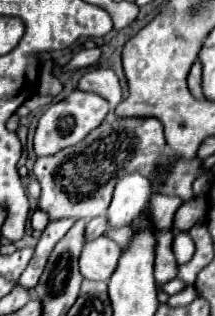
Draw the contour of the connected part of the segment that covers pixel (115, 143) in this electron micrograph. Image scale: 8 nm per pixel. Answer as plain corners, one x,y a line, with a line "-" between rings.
109,114
109,118
77,146
65,148
53,156
37,158
33,174
41,184
39,208
49,214
49,220
91,220
101,216
109,208
117,178
123,178
133,170
151,178
155,164
167,158
165,146
163,126
155,118
115,118

